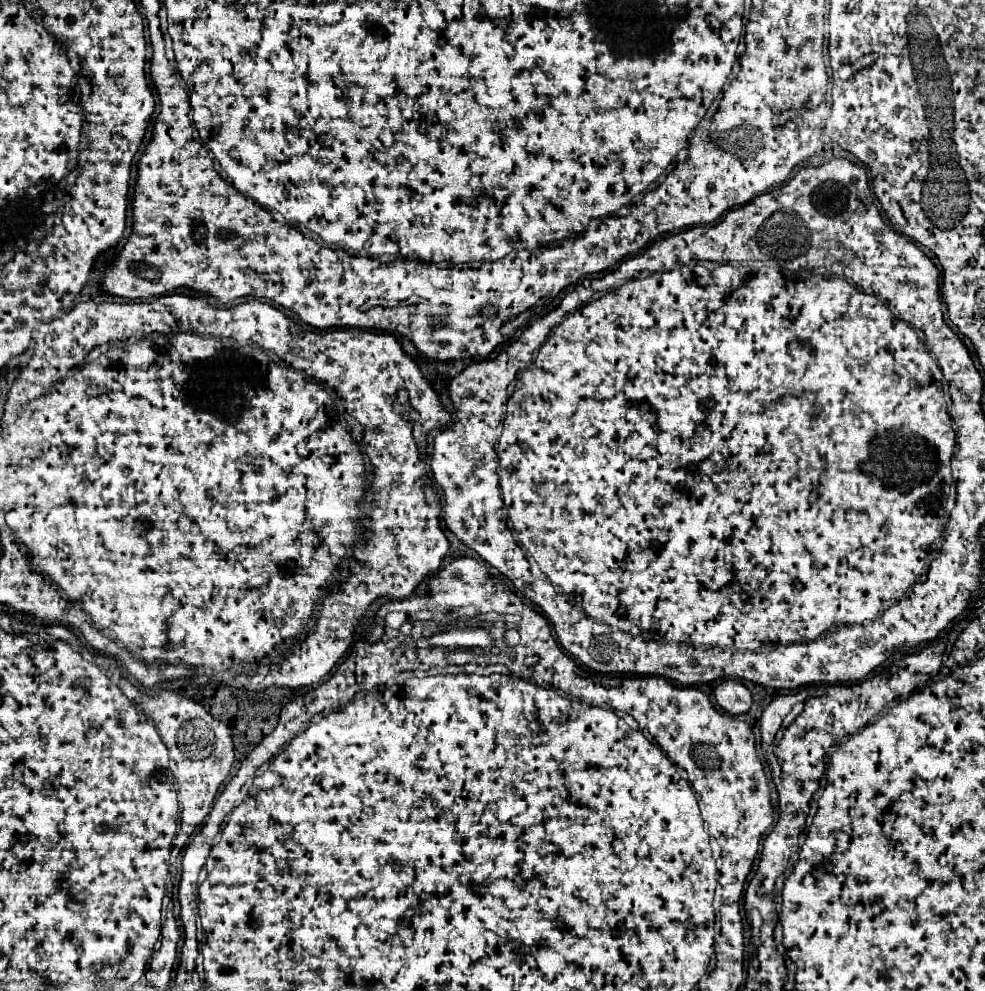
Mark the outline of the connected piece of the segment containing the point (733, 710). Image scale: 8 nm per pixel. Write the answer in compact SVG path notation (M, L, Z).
M723 680L715 688L715 698L717 698L717 704L733 716L745 714L753 704L751 692L737 680Z

